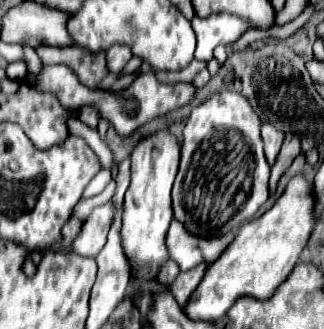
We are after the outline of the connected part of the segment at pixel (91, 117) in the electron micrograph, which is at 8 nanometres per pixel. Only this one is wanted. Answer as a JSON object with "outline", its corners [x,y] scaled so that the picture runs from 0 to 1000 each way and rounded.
{"outline":[[[259,322],[247,328],[253,334],[253,371],[272,377],[278,389],[296,389],[302,383],[302,365],[309,365],[309,334],[296,322]]]}

